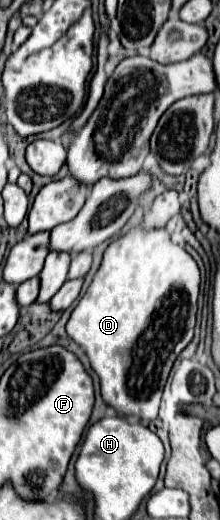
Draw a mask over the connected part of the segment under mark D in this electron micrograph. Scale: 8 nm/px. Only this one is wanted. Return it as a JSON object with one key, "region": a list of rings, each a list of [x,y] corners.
{"region":[[[135,227],[107,247],[93,283],[67,321],[67,335],[85,349],[91,369],[99,375],[103,401],[119,415],[135,415],[141,421],[157,419],[161,393],[173,361],[193,339],[199,281],[195,259],[183,247],[175,245],[165,229],[143,231]]]}

